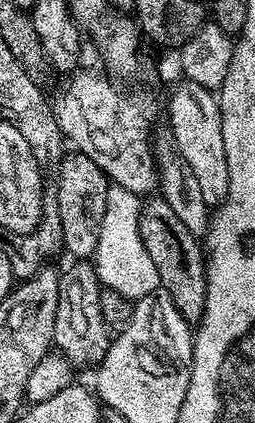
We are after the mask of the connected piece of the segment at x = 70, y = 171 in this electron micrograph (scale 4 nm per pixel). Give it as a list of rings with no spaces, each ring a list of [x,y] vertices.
[[[79,153],[65,154],[56,172],[56,196],[58,197],[58,217],[64,238],[63,250],[69,251],[76,261],[84,261],[95,256],[98,237],[102,229],[102,217],[106,213],[106,201],[110,180],[97,163]]]

